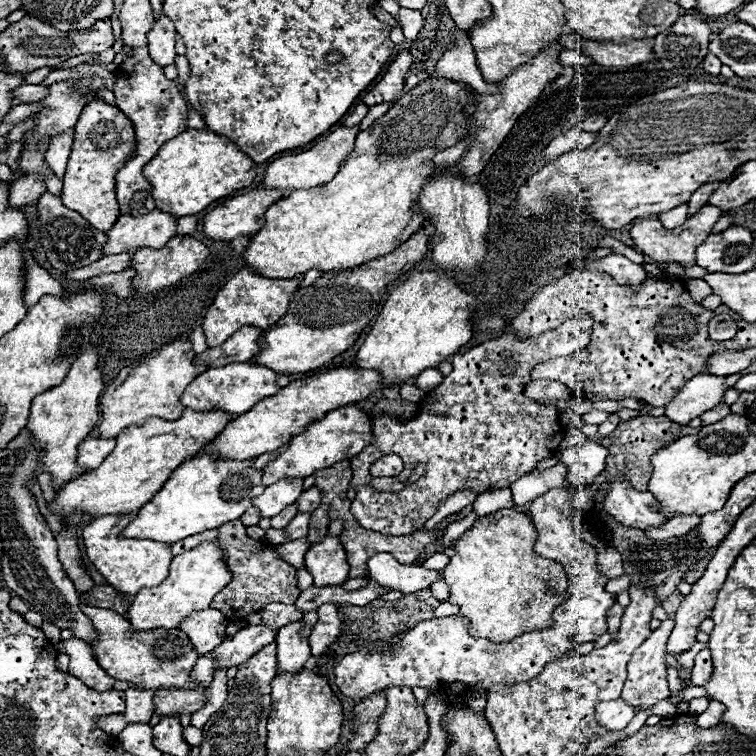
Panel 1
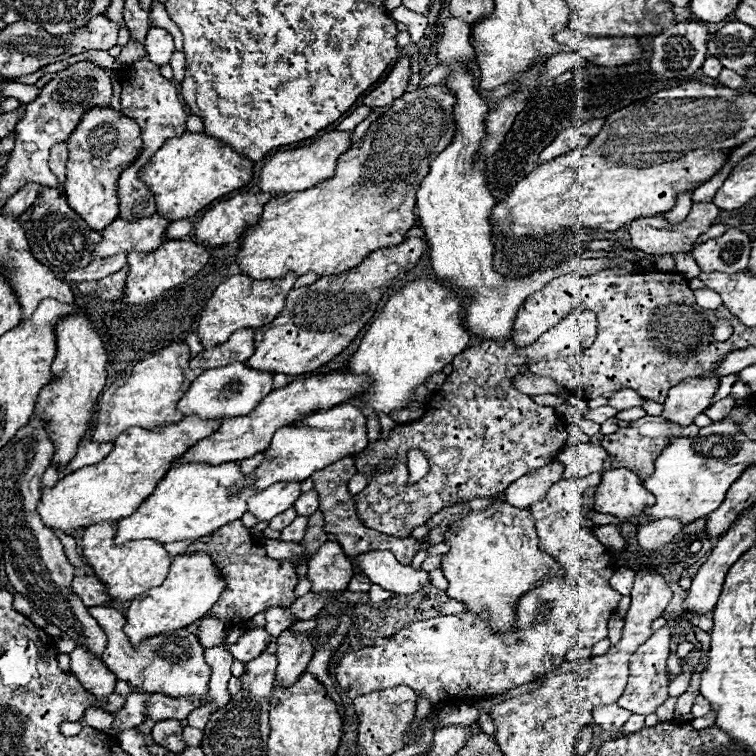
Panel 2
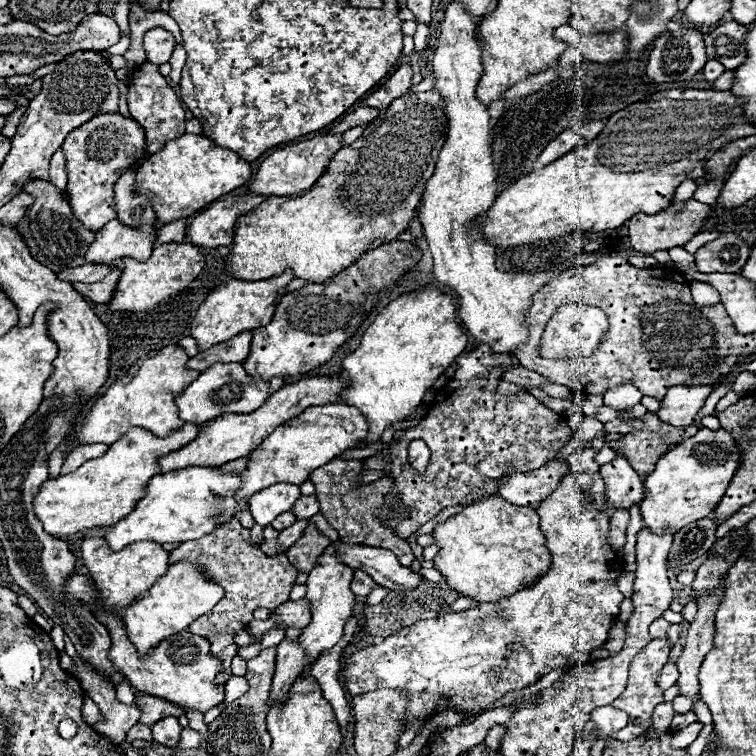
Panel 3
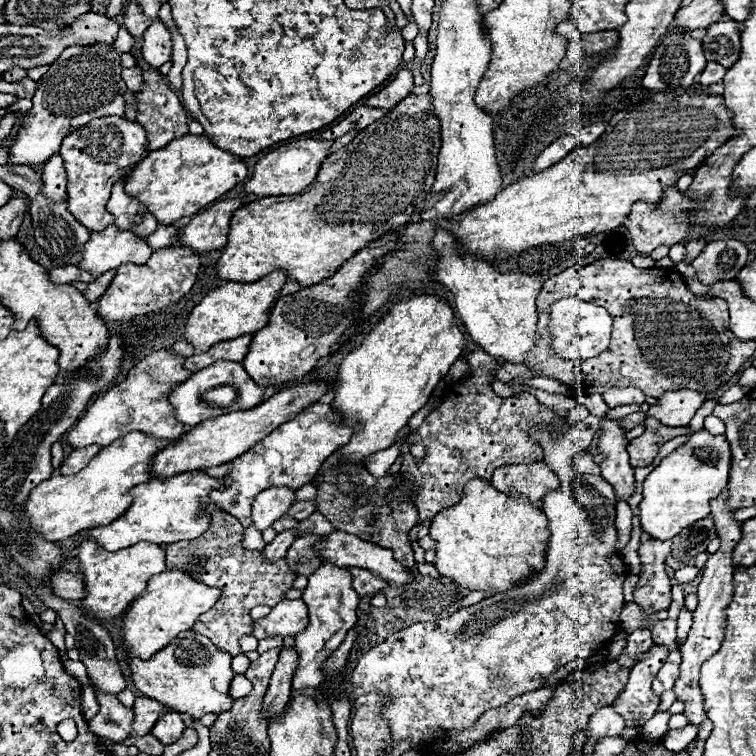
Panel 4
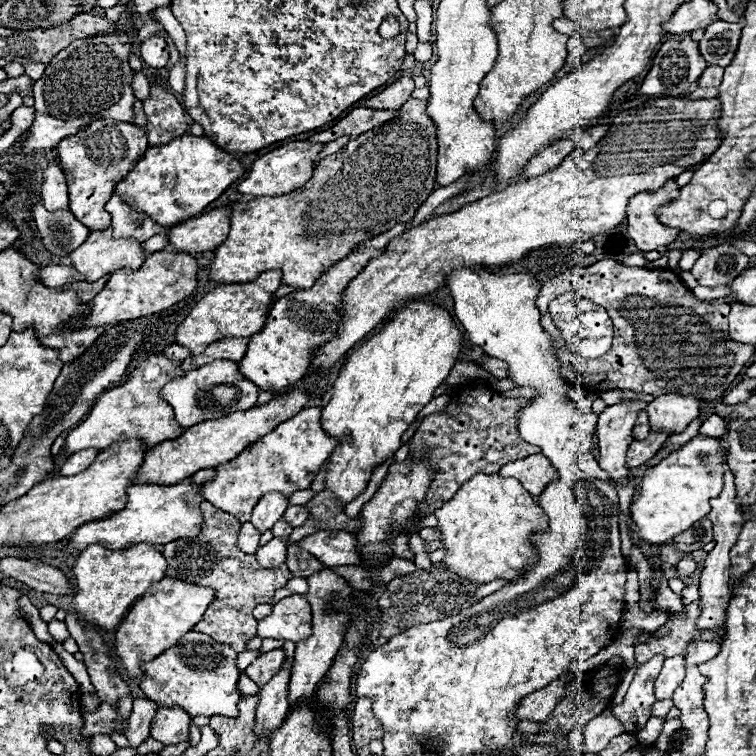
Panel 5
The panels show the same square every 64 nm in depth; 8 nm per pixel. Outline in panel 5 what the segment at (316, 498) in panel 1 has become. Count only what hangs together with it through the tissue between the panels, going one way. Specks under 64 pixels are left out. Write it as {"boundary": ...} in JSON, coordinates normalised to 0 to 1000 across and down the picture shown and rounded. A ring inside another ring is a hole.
{"boundary":[[[384,669],[384,672],[376,677],[373,685],[392,698],[392,696],[402,693],[402,690],[407,688],[407,683],[410,683],[410,680],[405,677],[405,669]]]}

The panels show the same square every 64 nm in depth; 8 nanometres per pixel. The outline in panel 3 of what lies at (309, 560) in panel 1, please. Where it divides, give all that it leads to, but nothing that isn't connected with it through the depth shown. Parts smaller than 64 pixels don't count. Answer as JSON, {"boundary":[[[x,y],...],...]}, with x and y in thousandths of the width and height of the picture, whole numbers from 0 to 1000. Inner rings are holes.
{"boundary":[[[437,720],[421,735],[421,749],[415,749],[407,757],[405,791],[413,796],[413,823],[410,828],[405,828],[405,833],[397,839],[394,847],[402,854],[402,860],[410,865],[410,876],[415,876],[423,868],[423,862],[437,860],[450,847],[455,825],[466,815],[466,804],[468,804],[468,786],[463,783],[463,767],[468,754],[444,735],[444,728],[447,725]]]}

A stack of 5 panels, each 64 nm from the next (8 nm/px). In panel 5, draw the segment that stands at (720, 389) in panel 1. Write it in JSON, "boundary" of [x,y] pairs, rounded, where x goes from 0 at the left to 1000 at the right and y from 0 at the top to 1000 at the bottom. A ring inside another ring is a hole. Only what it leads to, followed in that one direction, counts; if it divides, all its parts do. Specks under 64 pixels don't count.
{"boundary":[[[878,521],[860,532],[854,545],[860,550],[862,569],[878,566],[899,574],[926,548],[926,529],[921,524]]]}

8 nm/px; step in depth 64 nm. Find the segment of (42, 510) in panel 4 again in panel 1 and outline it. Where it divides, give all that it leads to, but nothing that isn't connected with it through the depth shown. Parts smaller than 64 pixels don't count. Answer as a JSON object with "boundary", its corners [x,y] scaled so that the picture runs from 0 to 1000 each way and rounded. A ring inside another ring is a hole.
{"boundary":[[[243,540],[243,548],[235,556],[198,550],[188,563],[175,561],[159,571],[151,598],[127,622],[90,638],[63,664],[63,669],[77,685],[90,683],[98,672],[106,672],[116,688],[138,680],[169,680],[172,675],[183,675],[214,648],[214,638],[220,638],[241,611],[262,603],[265,595],[278,587],[304,558],[307,550],[288,540],[275,545]]]}

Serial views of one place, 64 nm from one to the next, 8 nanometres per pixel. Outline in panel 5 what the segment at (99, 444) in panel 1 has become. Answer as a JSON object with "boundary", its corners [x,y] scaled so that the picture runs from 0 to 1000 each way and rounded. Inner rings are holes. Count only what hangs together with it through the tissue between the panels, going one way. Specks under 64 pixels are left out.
{"boundary":[[[114,593],[114,595],[108,595],[108,598],[95,601],[95,603],[82,614],[79,627],[82,627],[82,630],[95,630],[95,627],[103,627],[103,624],[114,622],[114,619],[124,611],[127,601],[130,601],[127,593]]]}

